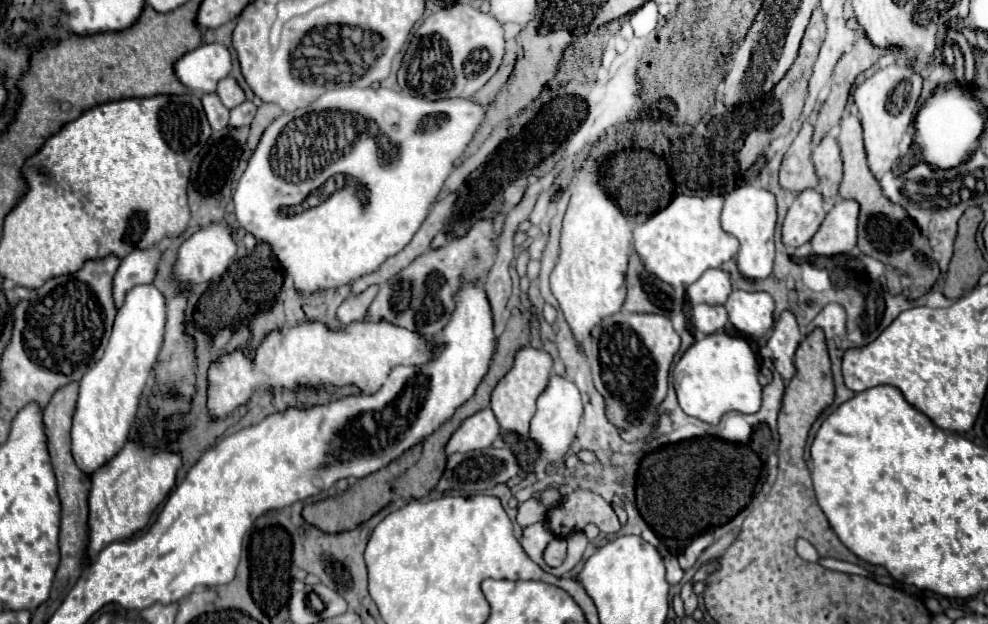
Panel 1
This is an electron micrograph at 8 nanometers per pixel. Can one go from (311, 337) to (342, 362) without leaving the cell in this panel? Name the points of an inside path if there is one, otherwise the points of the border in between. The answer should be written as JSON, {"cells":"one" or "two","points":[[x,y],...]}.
{"cells":"one","points":[[325,354]]}

